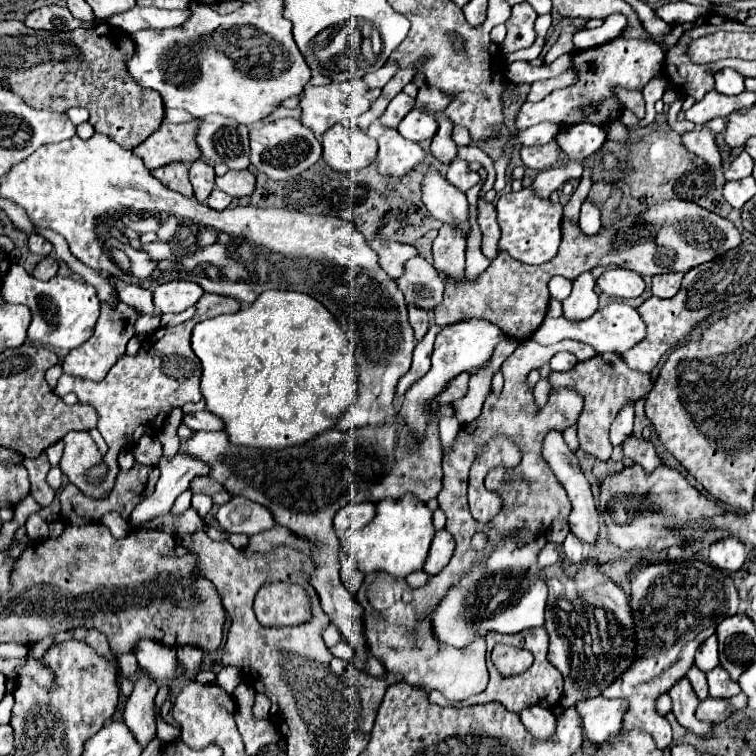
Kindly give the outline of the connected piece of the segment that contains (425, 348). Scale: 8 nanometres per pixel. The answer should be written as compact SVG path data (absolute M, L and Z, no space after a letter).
M433 325L433 327L427 331L427 335L417 343L417 347L415 347L415 351L413 351L413 365L411 365L411 369L401 377L401 381L397 383L397 393L399 393L399 395L403 395L417 379L421 379L421 377L429 371L429 367L431 367L433 343L435 343L435 337L437 337L437 333L439 333L441 329L445 329L445 327Z

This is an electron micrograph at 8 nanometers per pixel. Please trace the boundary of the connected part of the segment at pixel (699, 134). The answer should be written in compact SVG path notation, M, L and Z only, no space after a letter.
M695 129L693 133L683 135L683 143L689 151L701 157L711 169L721 169L721 153L715 145L715 137L707 133L707 129Z

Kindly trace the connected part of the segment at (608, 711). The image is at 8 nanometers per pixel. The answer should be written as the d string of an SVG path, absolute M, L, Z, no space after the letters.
M593 697L577 703L577 713L583 719L583 729L593 743L605 743L621 731L621 721L627 711L625 699Z

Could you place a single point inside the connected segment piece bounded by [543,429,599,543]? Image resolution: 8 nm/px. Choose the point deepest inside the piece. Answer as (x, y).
(584, 522)

